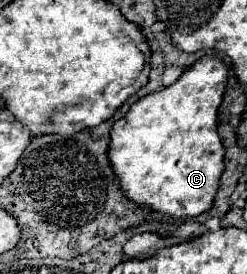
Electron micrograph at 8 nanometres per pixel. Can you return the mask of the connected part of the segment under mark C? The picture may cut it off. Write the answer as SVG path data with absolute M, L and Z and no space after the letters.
M203 56L189 70L185 70L175 84L139 98L129 108L129 112L113 124L107 158L111 162L119 188L125 190L123 194L133 204L149 208L159 214L169 214L177 220L195 218L211 208L219 186L219 178L225 168L223 166L225 148L217 134L217 108L221 104L225 84L227 84L225 64L215 56Z

